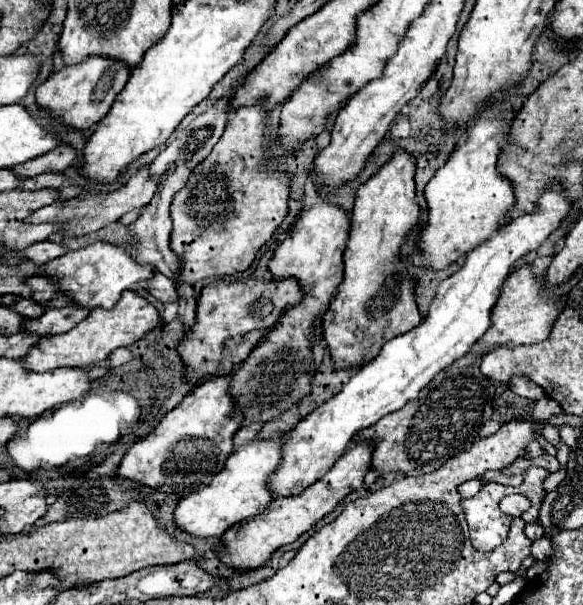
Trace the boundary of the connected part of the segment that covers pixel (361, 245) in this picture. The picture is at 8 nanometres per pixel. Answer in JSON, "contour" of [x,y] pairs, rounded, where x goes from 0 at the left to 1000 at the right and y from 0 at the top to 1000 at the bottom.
{"contour":[[[681,250],[667,269],[654,276],[654,283],[623,302],[609,322],[609,342],[602,355],[599,375],[599,398],[588,421],[592,435],[592,461],[581,471],[581,481],[564,504],[564,514],[554,521],[554,560],[564,574],[571,607],[575,610],[599,610],[599,607],[623,607],[636,593],[643,593],[654,574],[722,534],[722,517],[708,494],[708,464],[695,455],[695,435],[684,435],[684,412],[702,385],[702,379],[719,362],[719,342],[712,336],[712,273],[708,260],[695,250]]]}

